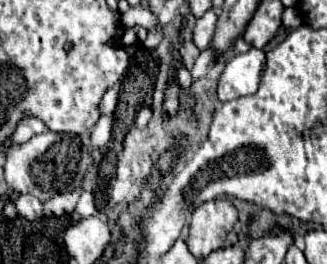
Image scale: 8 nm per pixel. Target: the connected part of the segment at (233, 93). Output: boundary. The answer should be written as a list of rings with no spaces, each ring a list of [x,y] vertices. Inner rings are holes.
[[[250,48],[244,54],[236,54],[224,68],[218,80],[218,98],[228,102],[240,96],[250,96],[258,90],[264,72],[266,52],[262,48]]]

